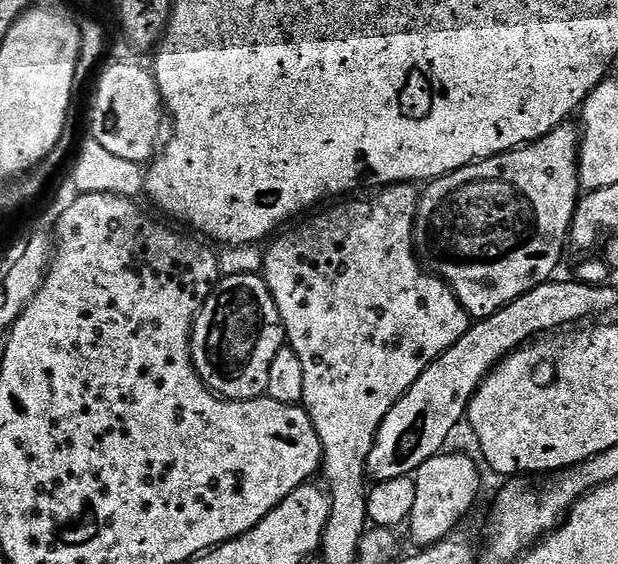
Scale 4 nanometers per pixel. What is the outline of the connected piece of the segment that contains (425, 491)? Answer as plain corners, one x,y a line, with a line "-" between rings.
436,454
424,462
411,478
413,507
407,519
409,534
413,537
415,547
433,546
456,531
465,514
473,510
477,497
481,494
481,474
477,466
465,454

